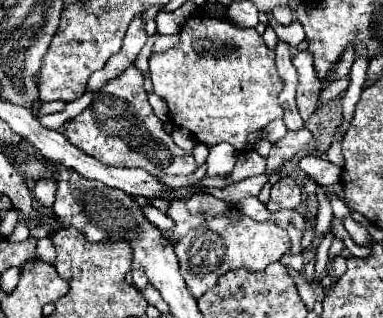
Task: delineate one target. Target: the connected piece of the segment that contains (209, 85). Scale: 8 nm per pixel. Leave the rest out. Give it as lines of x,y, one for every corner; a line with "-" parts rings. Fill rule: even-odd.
191,16
179,32
179,44
151,54
151,82
169,106
169,120
195,134
205,146
227,142
243,150
251,130
263,130
271,120
283,118
279,92
283,80
275,68
275,52
267,48
255,28
237,26
229,20
-
209,52
229,52
213,56

